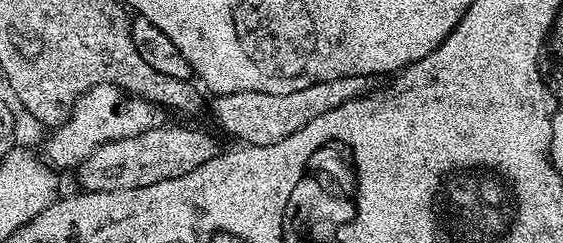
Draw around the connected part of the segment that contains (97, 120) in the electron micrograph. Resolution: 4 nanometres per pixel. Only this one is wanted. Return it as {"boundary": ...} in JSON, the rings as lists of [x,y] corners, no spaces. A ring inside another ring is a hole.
{"boundary":[[[97,85],[78,97],[74,108],[70,110],[70,118],[51,132],[54,134],[46,145],[45,160],[55,170],[74,171],[82,165],[86,154],[91,153],[96,147],[109,141],[128,139],[149,129],[156,129],[163,124],[163,121],[163,110],[148,103],[142,97],[124,96],[123,90],[114,85]]]}

